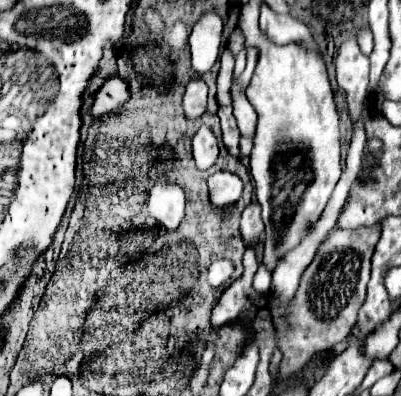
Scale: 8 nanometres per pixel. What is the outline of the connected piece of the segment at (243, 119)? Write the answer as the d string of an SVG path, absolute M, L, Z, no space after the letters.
M248 48L245 72L239 78L233 78L233 84L231 84L233 116L237 120L241 134L247 134L251 138L253 138L253 132L255 132L255 110L245 96L245 88L249 86L249 80L251 80L255 70L255 62L257 62L257 52L254 48Z

